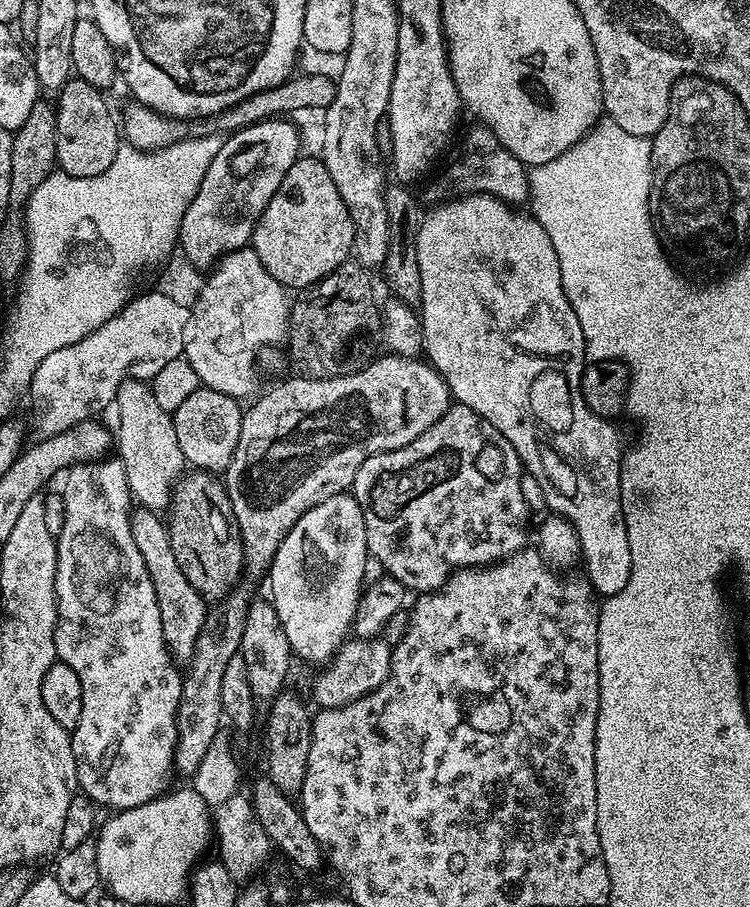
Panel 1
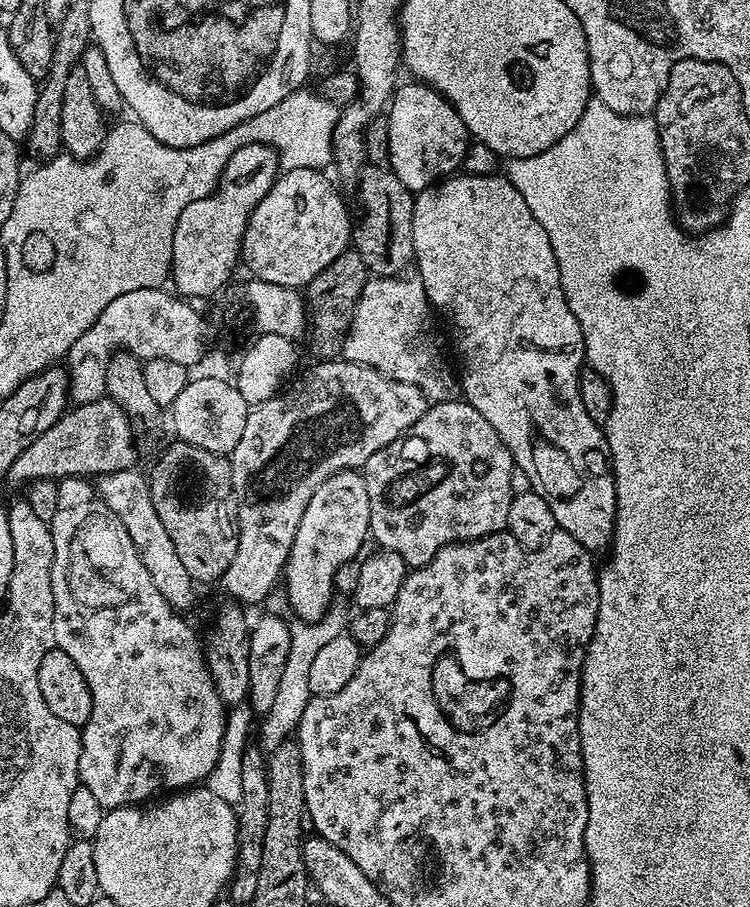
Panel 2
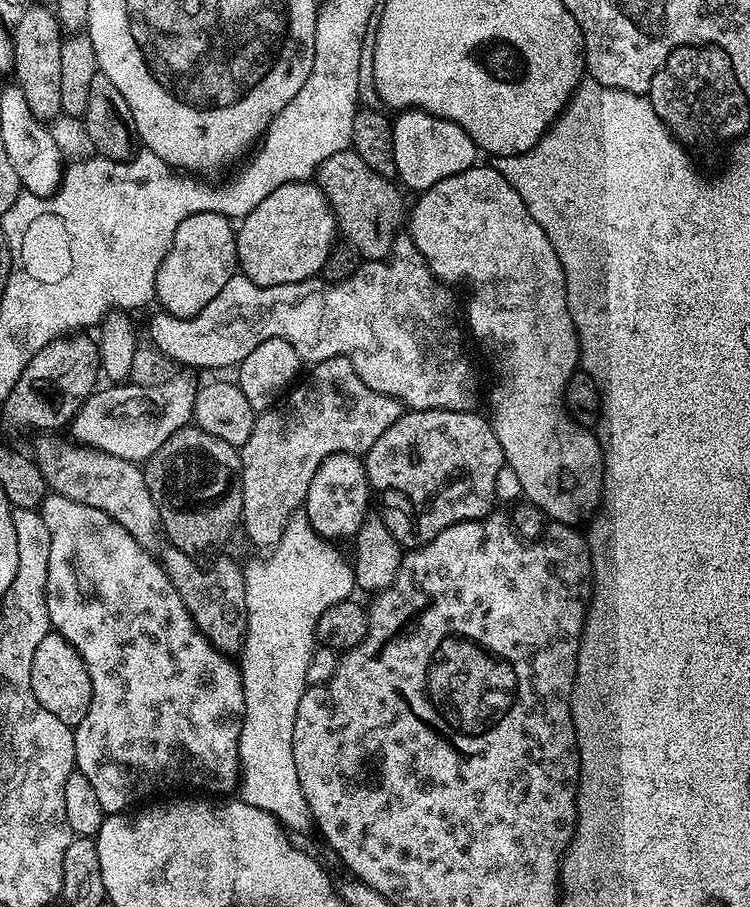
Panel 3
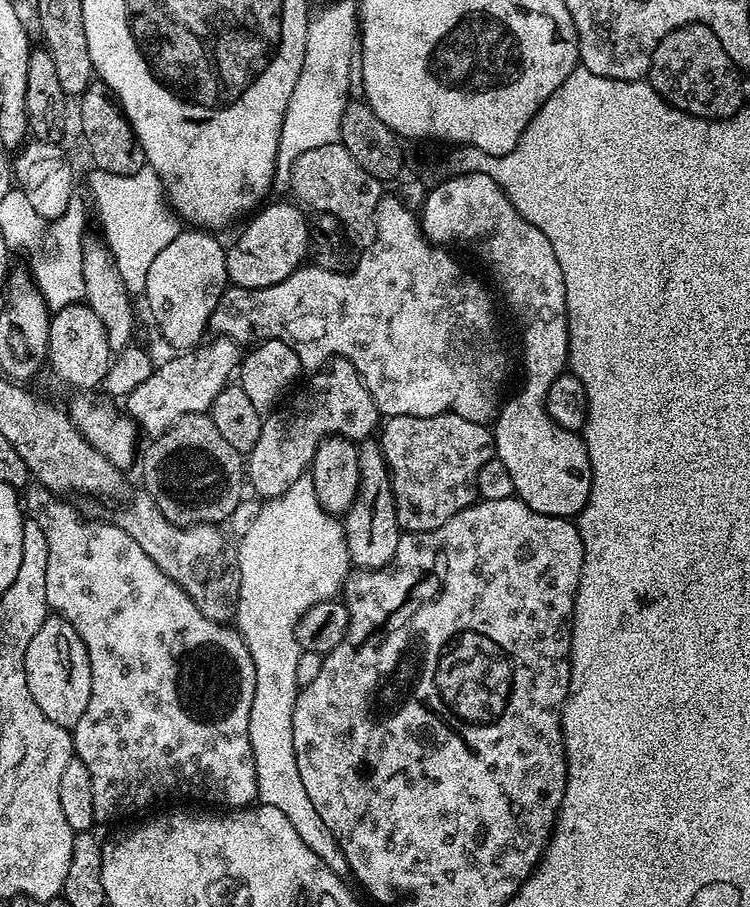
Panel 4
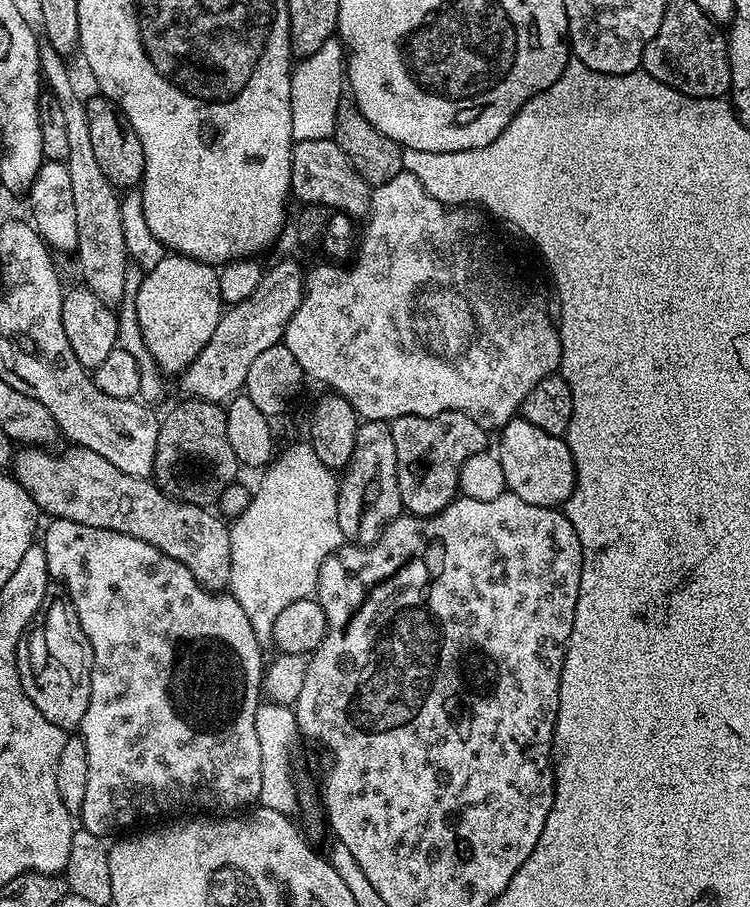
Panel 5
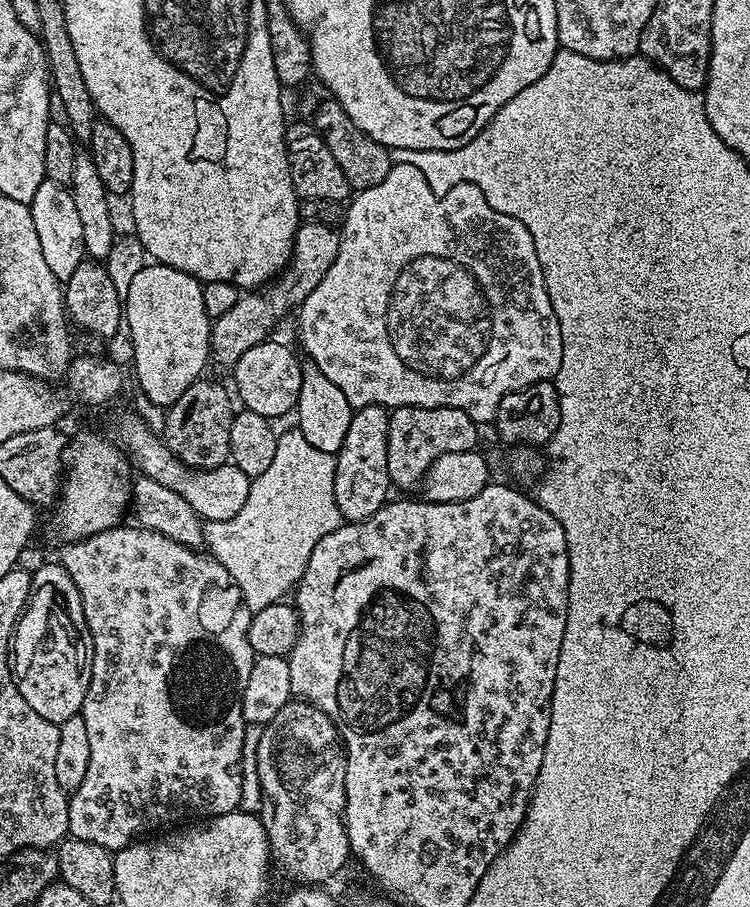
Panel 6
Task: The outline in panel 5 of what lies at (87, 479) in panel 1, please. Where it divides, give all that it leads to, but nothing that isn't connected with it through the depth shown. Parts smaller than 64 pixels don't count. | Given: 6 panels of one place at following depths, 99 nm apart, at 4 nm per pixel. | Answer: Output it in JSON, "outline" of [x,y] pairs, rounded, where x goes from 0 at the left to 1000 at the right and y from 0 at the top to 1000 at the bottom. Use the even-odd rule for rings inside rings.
{"outline":[[[69,571],[63,576],[65,578],[60,582],[57,579],[56,582],[56,599],[64,634],[73,643],[89,650],[93,664],[107,682],[109,695],[123,713],[120,778],[115,778],[115,787],[104,804],[115,822],[115,840],[120,840],[115,881],[109,883],[104,896],[105,907],[107,904],[112,907],[108,908],[111,916],[127,922],[149,924],[171,915],[164,913],[171,913],[185,904],[197,904],[201,900],[224,902],[231,897],[255,896],[251,895],[255,891],[261,897],[304,897],[311,893],[329,892],[332,890],[329,886],[335,882],[345,883],[349,871],[349,827],[344,822],[344,805],[339,805],[339,792],[341,782],[349,775],[349,742],[355,735],[355,728],[353,724],[347,724],[349,707],[341,702],[339,690],[333,690],[333,681],[328,681],[323,668],[317,668],[317,664],[308,655],[300,655],[297,652],[277,652],[263,642],[259,633],[253,633],[253,628],[248,628],[248,624],[243,624],[243,620],[216,611],[216,606],[184,593],[173,593],[173,589],[157,589],[152,584],[109,580],[104,576],[92,573]]]}

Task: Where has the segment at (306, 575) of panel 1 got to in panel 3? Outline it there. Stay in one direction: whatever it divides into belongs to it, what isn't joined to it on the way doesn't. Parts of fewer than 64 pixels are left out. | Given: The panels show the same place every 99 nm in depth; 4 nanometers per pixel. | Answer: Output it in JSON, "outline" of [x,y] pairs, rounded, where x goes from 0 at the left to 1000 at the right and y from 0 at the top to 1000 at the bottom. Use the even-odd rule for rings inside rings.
{"outline":[[[468,498],[440,501],[440,505],[435,505],[429,514],[424,514],[424,523],[419,523],[413,531],[404,563],[419,585],[435,595],[453,598],[457,591],[473,592],[483,576],[492,568],[491,547],[493,548],[493,539],[484,506]]]}

